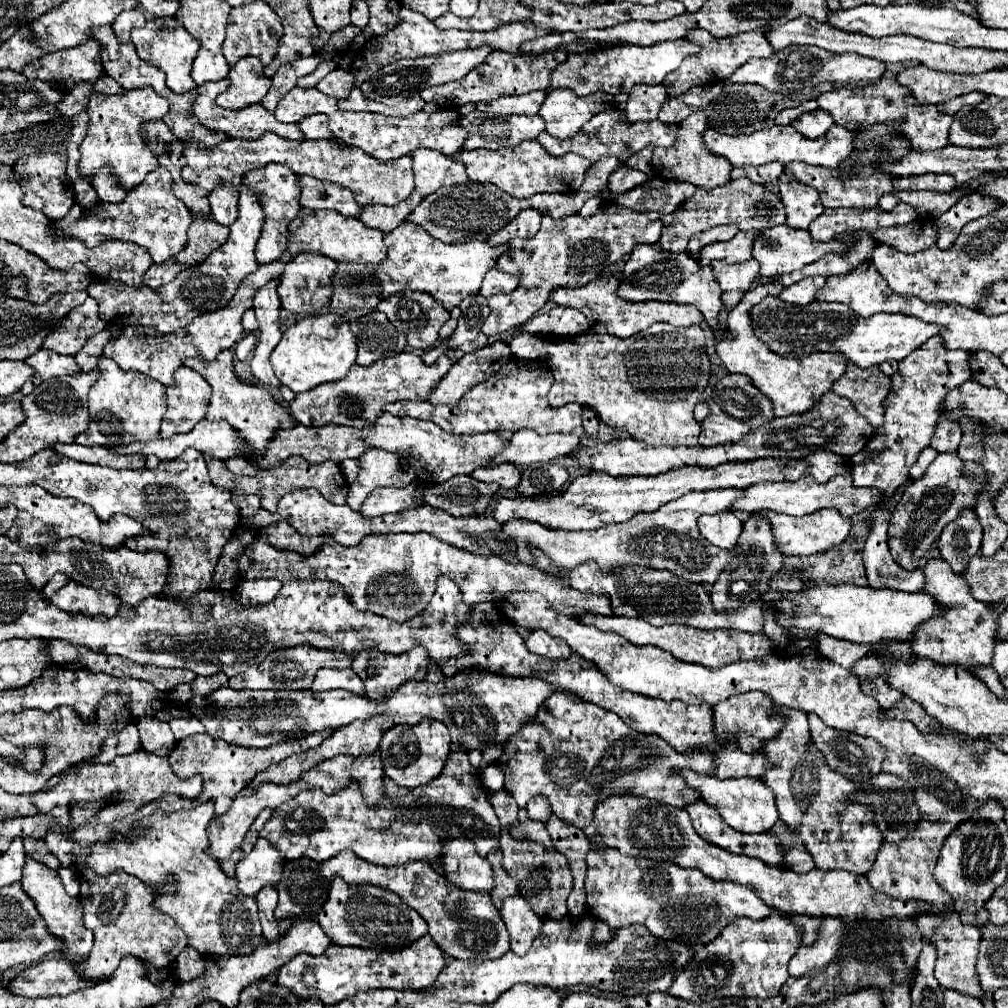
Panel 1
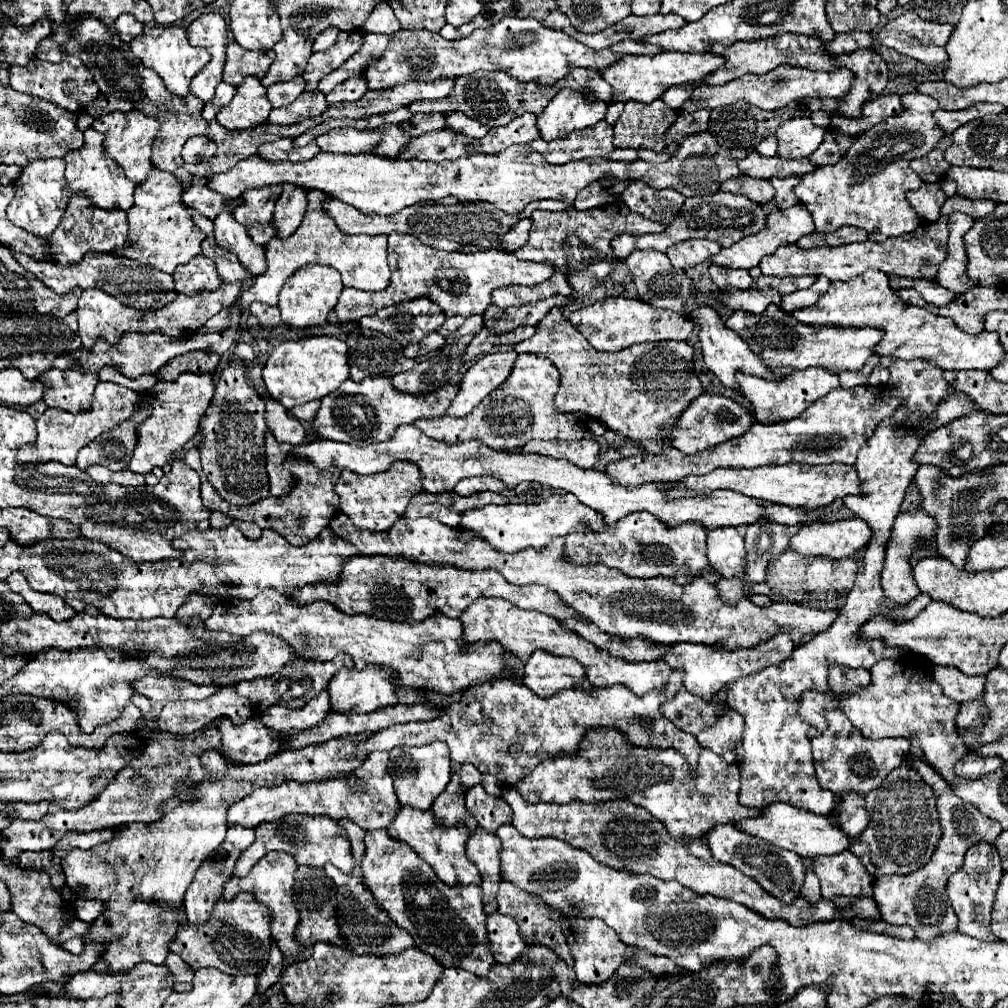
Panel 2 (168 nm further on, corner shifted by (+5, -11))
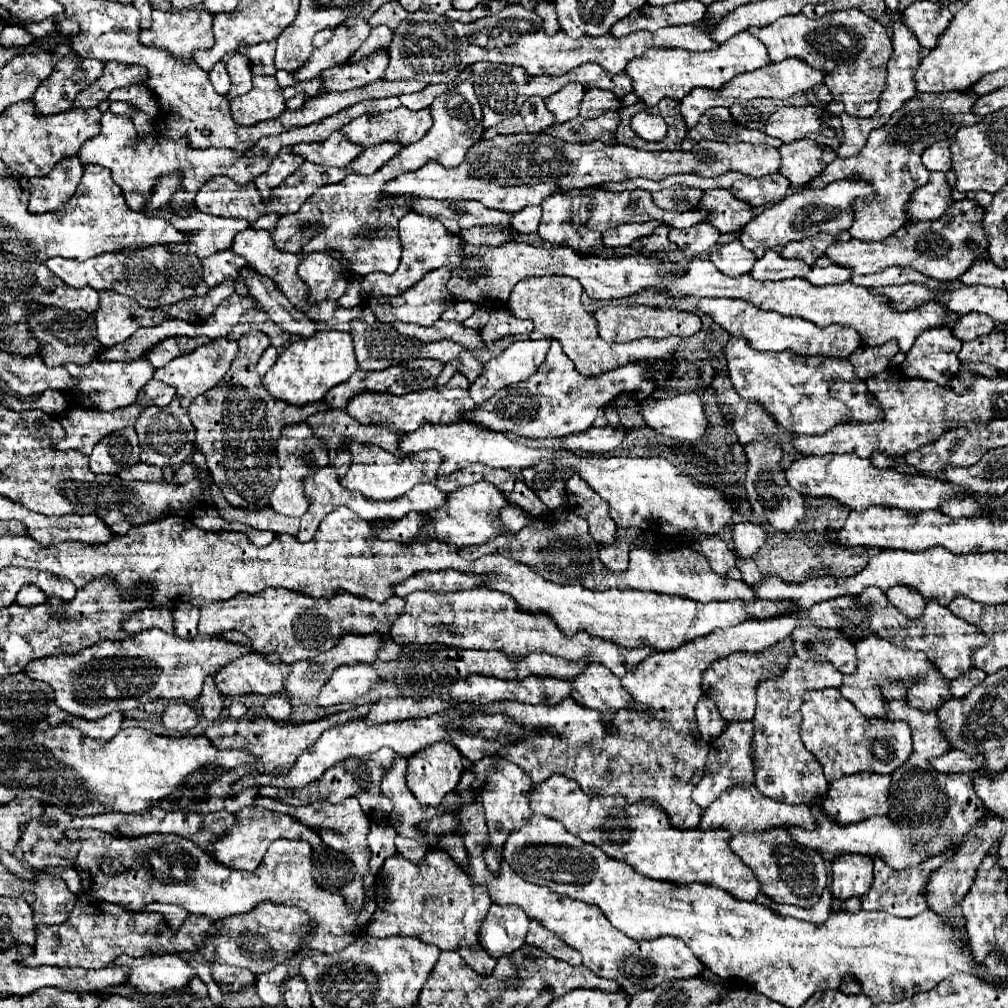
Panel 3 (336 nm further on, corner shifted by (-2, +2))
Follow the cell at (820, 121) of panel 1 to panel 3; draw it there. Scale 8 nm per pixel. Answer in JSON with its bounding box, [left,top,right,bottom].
[764,105,834,143]

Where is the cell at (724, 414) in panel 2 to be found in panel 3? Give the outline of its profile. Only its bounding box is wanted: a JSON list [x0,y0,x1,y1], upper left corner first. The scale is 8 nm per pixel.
[640,393,706,441]

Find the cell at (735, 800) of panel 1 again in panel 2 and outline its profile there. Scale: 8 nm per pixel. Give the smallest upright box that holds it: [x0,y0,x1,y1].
[735,802,849,858]

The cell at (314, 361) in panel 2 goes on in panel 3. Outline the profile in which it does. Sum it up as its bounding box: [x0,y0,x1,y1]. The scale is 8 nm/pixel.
[262,331,358,405]

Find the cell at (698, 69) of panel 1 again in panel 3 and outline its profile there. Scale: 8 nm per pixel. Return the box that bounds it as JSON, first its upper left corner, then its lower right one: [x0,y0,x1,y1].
[750,7,892,117]

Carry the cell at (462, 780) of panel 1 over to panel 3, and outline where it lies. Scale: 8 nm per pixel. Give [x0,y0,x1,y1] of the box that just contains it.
[206,807,322,871]

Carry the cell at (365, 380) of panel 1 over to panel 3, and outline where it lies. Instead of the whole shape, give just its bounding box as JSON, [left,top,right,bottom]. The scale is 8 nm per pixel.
[346,373,476,433]

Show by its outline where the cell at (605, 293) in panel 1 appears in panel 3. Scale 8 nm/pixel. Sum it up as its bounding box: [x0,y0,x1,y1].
[596,305,702,343]

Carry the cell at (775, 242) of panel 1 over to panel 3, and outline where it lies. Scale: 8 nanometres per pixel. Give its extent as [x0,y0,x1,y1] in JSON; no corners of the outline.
[826,199,990,281]

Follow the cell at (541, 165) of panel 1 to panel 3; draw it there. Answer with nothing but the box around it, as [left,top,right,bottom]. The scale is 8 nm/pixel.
[388,133,780,213]

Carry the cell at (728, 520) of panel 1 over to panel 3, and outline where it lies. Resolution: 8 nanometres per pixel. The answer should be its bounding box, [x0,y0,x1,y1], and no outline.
[734,523,768,559]

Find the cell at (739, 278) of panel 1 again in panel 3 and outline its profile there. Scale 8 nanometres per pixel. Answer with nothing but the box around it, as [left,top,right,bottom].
[710,239,756,277]

